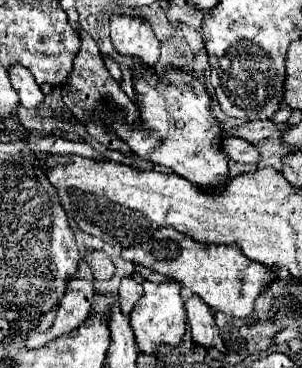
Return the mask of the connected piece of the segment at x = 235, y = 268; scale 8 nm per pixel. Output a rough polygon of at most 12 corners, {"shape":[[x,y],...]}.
{"shape":[[173,228],[121,258],[181,282],[209,308],[249,316],[279,274],[235,246]]}

